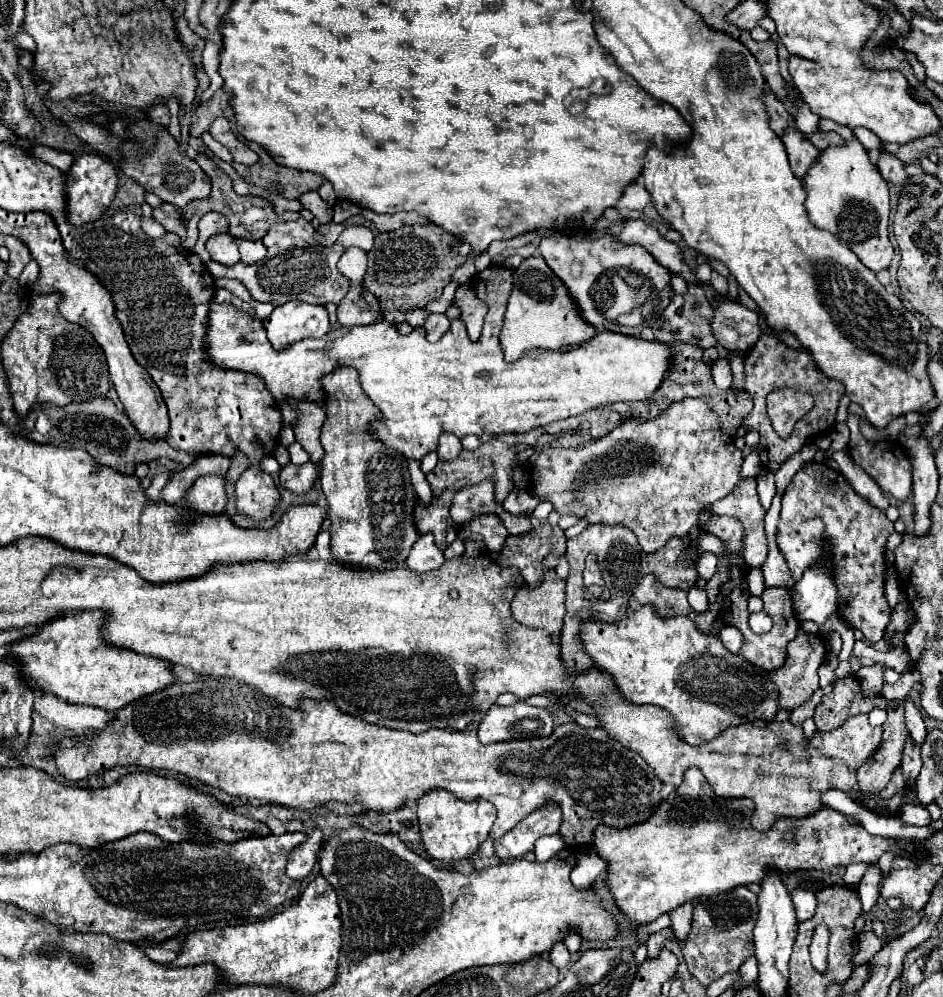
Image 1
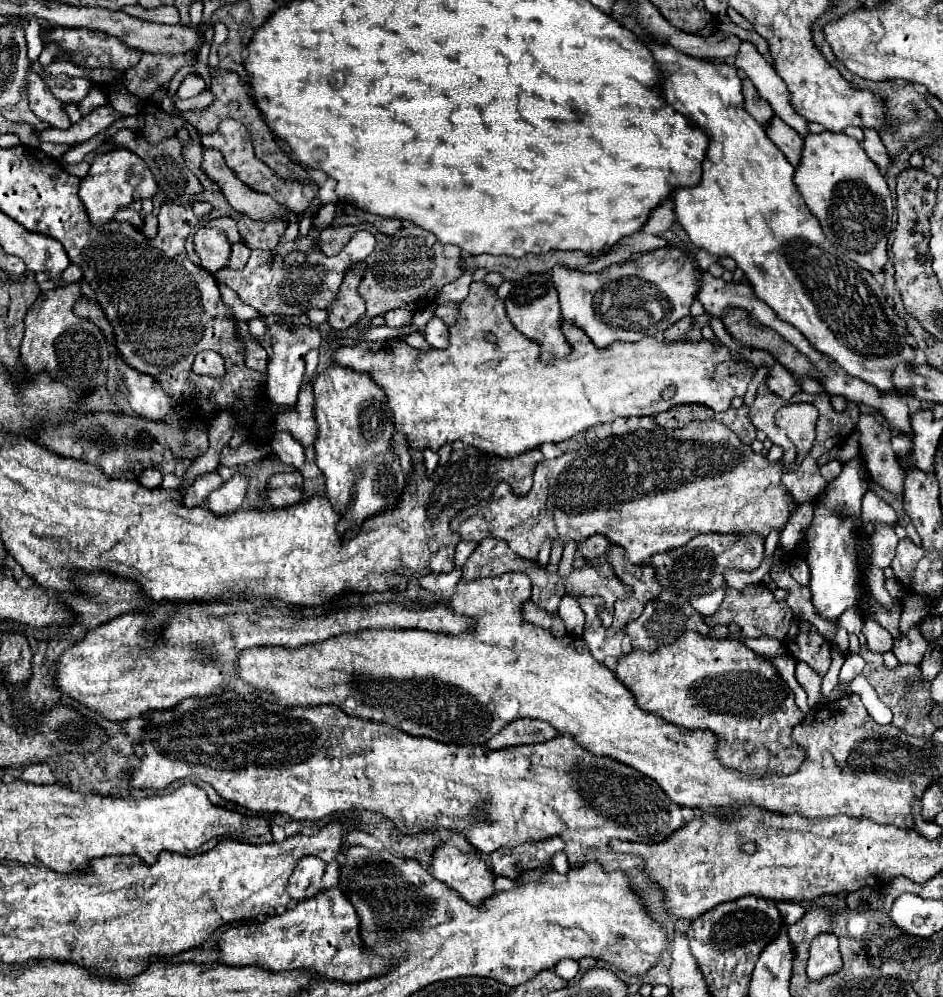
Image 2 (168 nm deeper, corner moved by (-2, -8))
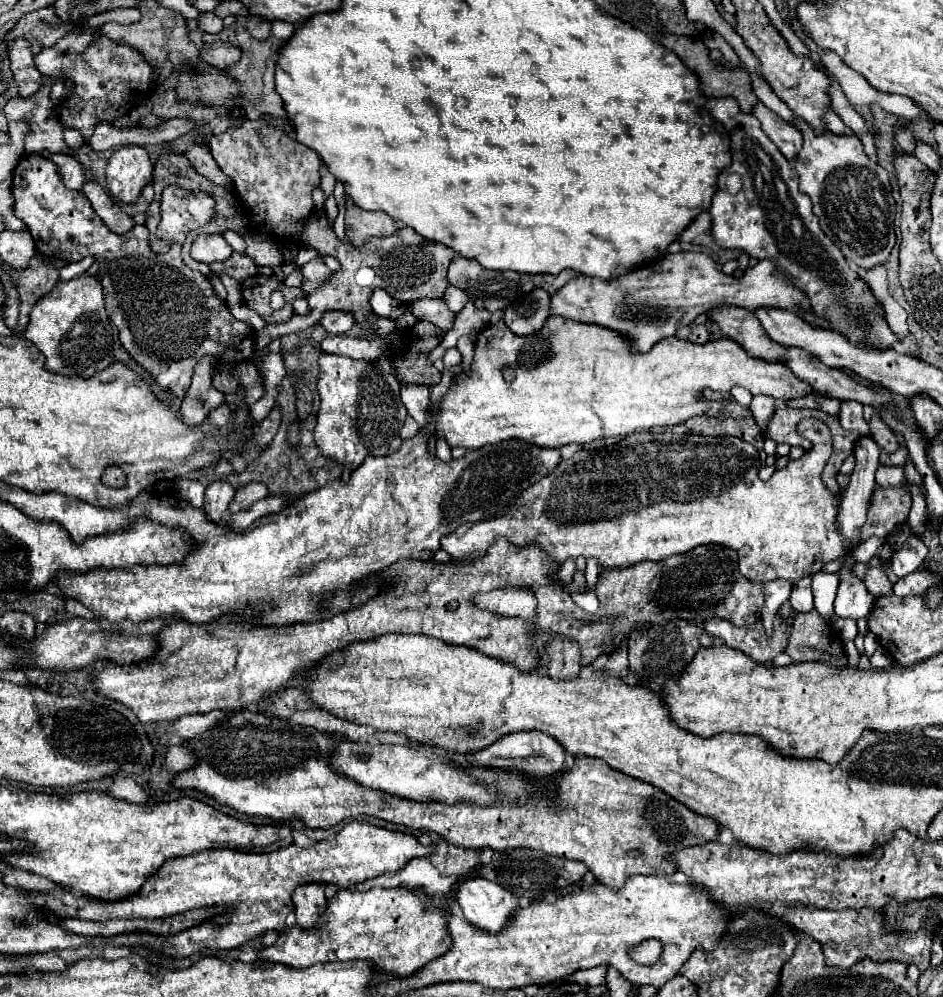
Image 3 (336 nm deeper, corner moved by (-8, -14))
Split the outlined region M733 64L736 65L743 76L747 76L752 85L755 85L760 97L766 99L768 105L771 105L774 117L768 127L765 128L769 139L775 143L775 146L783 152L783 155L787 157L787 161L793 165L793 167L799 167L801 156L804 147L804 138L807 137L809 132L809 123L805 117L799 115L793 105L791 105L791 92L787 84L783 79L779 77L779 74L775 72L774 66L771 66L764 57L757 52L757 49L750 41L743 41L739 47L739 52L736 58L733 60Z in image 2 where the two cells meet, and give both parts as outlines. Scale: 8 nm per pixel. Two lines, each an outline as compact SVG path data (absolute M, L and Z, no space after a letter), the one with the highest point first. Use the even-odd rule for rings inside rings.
M743 41L739 47L739 52L733 60L743 76L747 76L752 85L755 85L760 97L766 99L768 105L771 105L774 116L779 117L800 137L807 137L809 132L809 123L805 117L799 115L793 105L791 105L791 92L779 74L775 72L774 66L771 66L764 57L757 52L757 49L750 41Z
M774 116L768 127L765 128L769 139L775 143L775 146L787 157L787 161L793 167L799 167L804 147L804 138L796 133L790 125L787 125L779 117Z

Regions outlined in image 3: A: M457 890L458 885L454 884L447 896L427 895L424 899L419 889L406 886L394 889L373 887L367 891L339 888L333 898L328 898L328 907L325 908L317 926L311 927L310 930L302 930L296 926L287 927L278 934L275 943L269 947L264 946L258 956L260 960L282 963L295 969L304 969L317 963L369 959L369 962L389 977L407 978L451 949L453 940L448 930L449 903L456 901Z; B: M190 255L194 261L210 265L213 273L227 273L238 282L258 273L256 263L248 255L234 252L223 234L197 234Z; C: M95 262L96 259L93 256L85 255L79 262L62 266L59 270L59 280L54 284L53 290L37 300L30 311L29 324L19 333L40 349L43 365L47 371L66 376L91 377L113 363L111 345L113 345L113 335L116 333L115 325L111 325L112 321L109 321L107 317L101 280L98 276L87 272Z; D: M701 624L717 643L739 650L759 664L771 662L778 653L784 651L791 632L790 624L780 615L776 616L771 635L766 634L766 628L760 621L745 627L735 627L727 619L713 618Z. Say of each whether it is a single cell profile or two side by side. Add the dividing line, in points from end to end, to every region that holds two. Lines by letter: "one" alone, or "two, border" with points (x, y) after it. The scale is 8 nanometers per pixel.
A: one
B: two, border (234, 252), (223, 260), (209, 264)
C: two, border (86, 271), (67, 280), (59, 280)
D: one

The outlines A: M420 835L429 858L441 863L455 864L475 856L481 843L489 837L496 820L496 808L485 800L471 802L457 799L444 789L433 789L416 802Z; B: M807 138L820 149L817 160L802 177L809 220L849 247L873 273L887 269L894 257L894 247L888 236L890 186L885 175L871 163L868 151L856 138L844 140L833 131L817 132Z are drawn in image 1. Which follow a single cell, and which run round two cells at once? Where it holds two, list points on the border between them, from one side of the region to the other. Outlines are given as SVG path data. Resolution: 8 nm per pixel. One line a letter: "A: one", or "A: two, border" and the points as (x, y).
A: one
B: two, border (844, 140), (841, 144), (831, 144), (820, 150)

